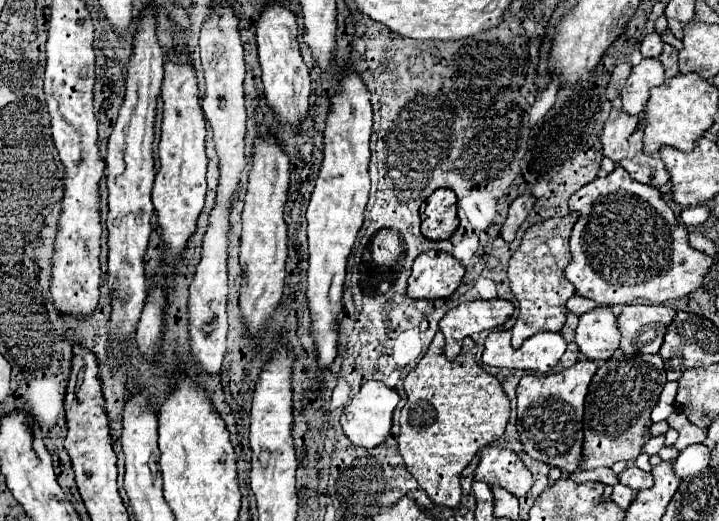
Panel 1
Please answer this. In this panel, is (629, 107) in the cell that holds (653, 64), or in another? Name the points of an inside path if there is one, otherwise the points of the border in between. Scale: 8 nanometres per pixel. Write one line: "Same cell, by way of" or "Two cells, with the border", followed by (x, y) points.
Same cell, by way of (640, 82)

